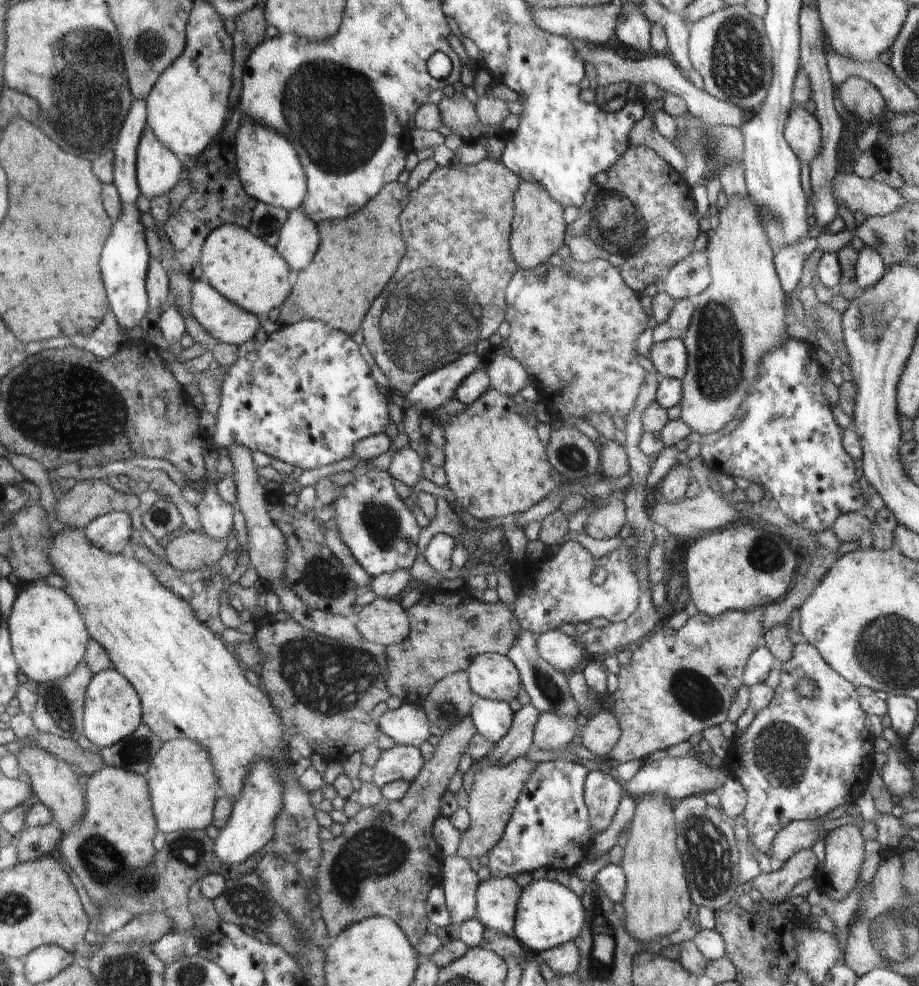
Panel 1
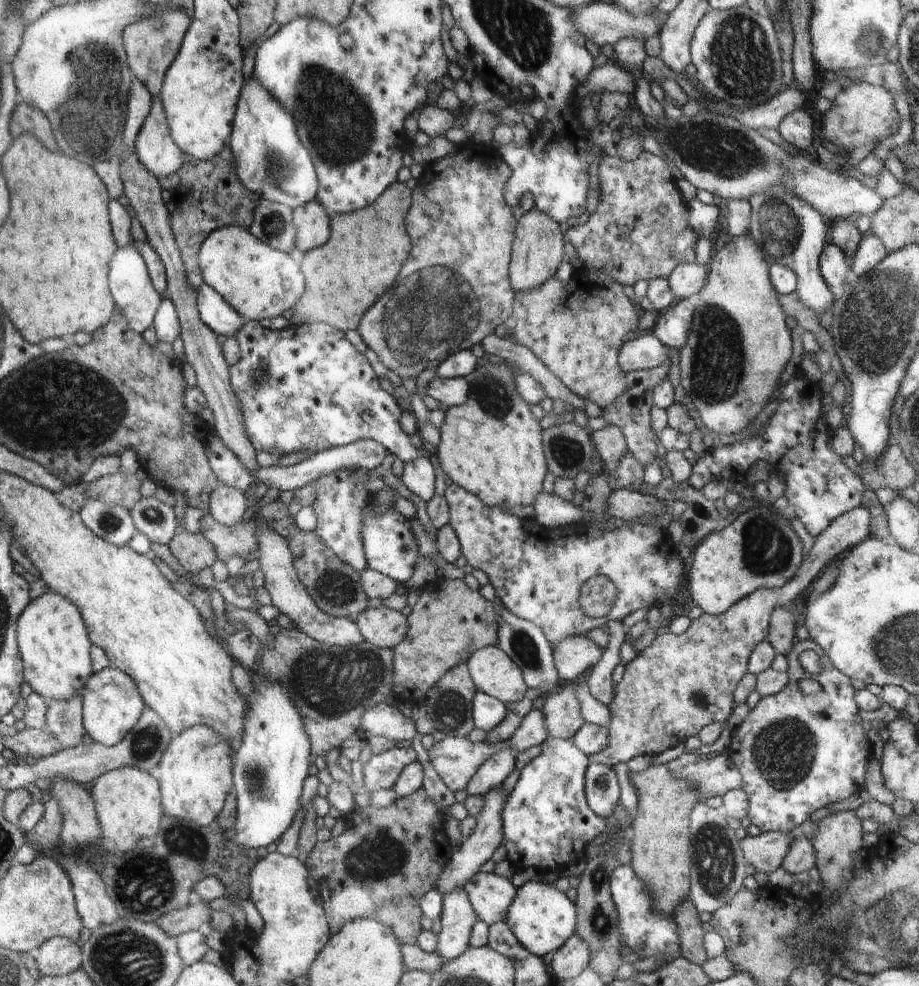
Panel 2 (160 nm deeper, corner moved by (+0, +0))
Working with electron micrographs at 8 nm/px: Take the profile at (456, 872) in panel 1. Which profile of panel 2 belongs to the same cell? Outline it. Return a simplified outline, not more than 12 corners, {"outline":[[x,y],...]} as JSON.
{"outline":[[465,886],[443,895],[440,962],[458,958],[477,914]]}

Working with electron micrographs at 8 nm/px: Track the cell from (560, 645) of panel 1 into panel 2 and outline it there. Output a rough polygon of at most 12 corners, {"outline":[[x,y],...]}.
{"outline":[[572,636],[554,648],[564,680],[577,680],[600,663],[590,638]]}

